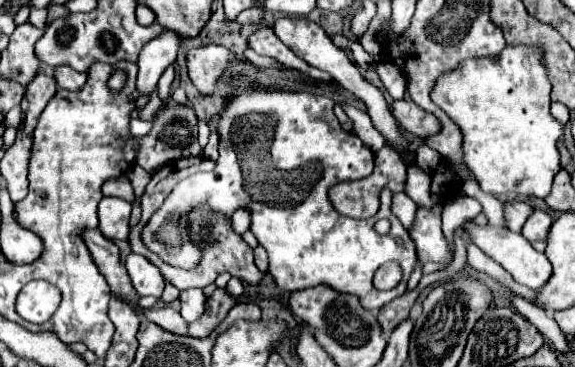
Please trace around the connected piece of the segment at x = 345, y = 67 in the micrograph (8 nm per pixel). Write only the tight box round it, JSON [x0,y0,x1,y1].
[273,17,409,149]

